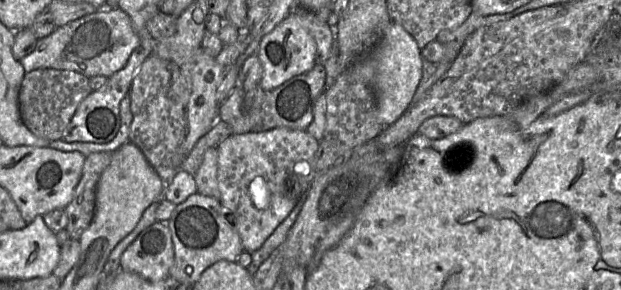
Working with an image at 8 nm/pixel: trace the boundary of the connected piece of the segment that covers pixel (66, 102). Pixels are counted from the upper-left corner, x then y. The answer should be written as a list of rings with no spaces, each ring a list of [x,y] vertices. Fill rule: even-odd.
[[[41,68],[26,72],[18,96],[21,119],[39,138],[49,141],[62,139],[79,104],[92,91],[89,78],[76,71]]]

